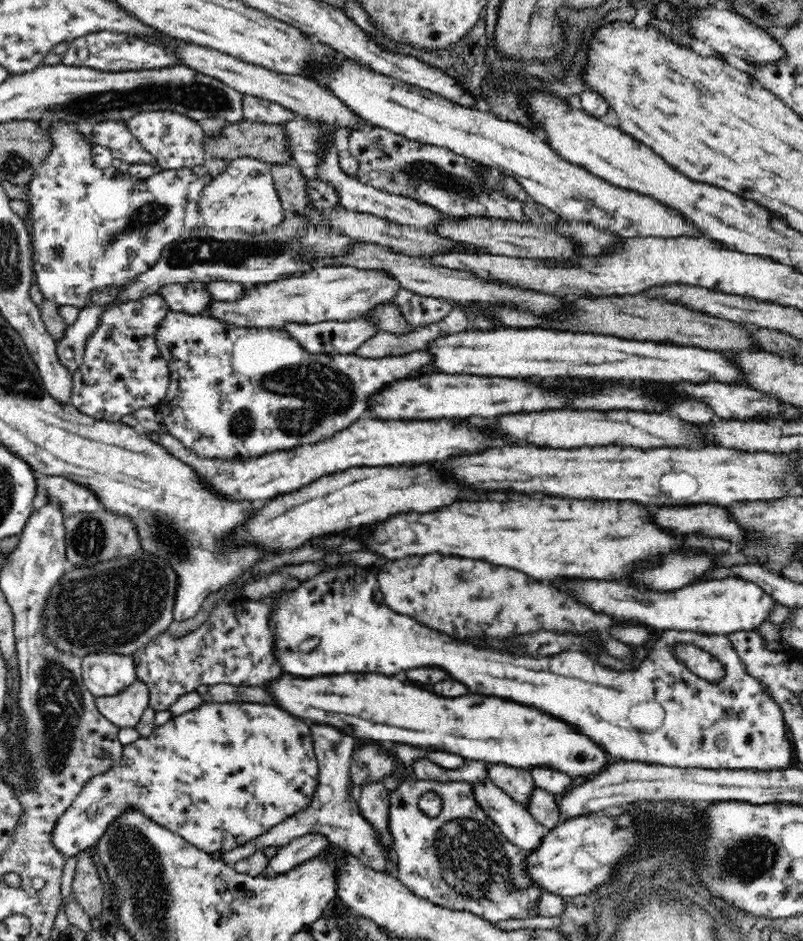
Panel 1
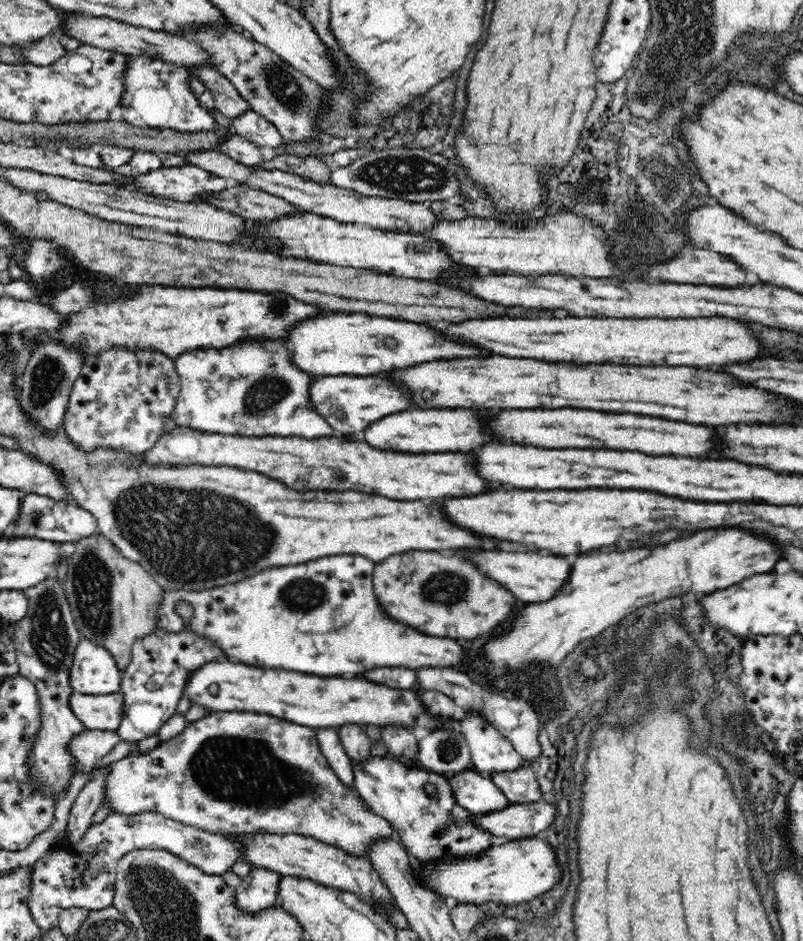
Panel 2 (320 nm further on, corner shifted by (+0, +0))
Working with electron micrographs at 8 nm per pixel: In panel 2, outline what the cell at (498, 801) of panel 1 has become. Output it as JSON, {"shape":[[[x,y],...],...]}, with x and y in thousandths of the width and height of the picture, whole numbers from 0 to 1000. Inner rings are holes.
{"shape":[[[593,818],[558,824],[565,850],[590,866],[625,863],[634,857],[633,848],[615,834],[613,827],[601,827]]]}

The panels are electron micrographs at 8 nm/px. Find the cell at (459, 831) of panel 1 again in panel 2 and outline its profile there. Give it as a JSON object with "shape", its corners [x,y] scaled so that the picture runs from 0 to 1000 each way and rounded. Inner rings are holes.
{"shape":[[[465,802],[458,808],[453,808],[451,812],[440,810],[440,814],[445,825],[443,841],[448,844],[448,847],[468,867],[478,870],[488,882],[493,882],[498,886],[501,895],[508,899],[508,903],[521,914],[533,916],[528,920],[545,918],[550,914],[578,914],[578,912],[579,914],[588,914],[588,912],[598,912],[608,901],[613,900],[610,892],[615,889],[614,886],[609,882],[600,881],[599,876],[594,876],[594,867],[577,860],[565,850],[564,835],[560,834],[558,824],[548,824],[540,819],[534,820],[528,817],[511,818],[484,804],[473,806]],[[532,834],[540,834],[543,841],[545,841],[538,848],[529,840]]]}

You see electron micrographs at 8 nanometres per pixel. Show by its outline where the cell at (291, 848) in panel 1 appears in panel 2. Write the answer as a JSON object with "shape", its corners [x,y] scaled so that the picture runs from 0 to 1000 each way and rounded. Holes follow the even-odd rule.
{"shape":[[[333,922],[314,923],[293,945],[296,964],[304,968],[323,968],[344,963],[349,934],[349,928]]]}

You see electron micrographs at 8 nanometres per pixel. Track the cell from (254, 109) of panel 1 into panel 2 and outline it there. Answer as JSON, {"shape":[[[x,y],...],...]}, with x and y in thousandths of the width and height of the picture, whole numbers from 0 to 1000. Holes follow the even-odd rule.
{"shape":[[[262,71],[252,73],[234,74],[239,80],[247,80],[250,85],[259,90],[262,98],[265,98],[268,104],[268,116],[276,119],[288,128],[301,123],[306,118],[311,118],[309,107],[300,102],[296,95],[286,87],[284,82],[280,82],[274,77]]]}

